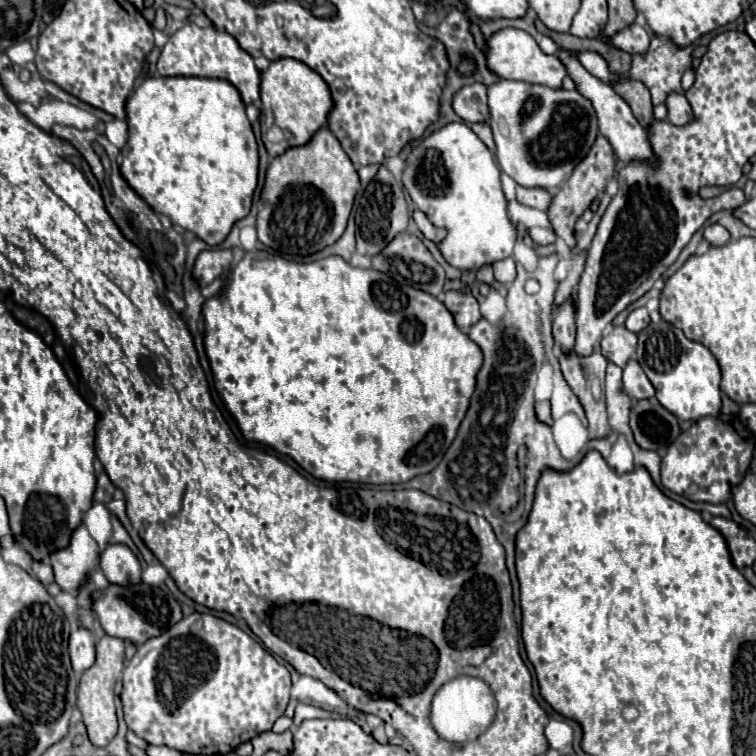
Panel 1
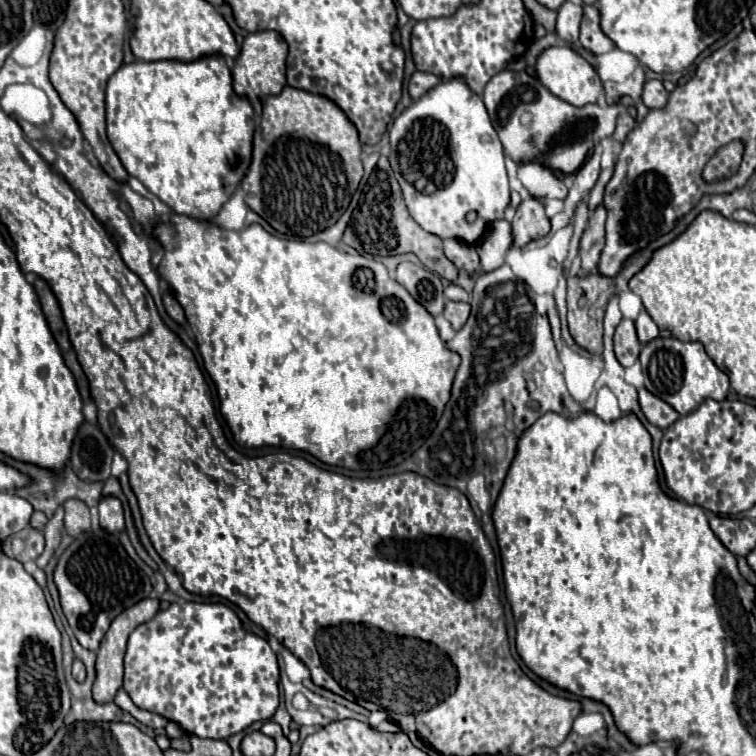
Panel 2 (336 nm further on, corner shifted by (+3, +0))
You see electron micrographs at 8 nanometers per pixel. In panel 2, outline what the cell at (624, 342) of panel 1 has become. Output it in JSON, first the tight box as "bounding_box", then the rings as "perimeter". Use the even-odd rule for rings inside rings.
{"bounding_box":[615,320,641,366],"perimeter":[[[623,320],[617,330],[615,330],[615,354],[621,366],[631,366],[637,362],[641,352],[641,344],[635,334],[635,324],[633,320]]]}

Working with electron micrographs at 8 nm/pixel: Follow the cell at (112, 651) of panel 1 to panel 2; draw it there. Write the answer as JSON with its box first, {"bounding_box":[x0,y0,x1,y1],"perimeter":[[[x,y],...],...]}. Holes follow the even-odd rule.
{"bounding_box":[93,598,159,704],"perimeter":[[[143,598],[137,604],[133,604],[131,608],[123,610],[111,622],[111,626],[109,626],[109,630],[107,630],[103,642],[101,642],[101,648],[97,652],[97,678],[95,678],[95,684],[93,684],[93,698],[97,702],[101,702],[101,704],[111,702],[115,692],[121,688],[121,684],[123,684],[123,656],[125,656],[127,638],[141,622],[147,622],[149,618],[153,618],[153,614],[157,614],[157,610],[159,610],[159,600],[157,598]]]}

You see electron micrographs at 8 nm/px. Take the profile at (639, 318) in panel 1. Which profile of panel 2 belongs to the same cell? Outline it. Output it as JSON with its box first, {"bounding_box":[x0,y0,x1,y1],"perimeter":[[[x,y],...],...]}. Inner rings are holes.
{"bounding_box":[635,310,659,344],"perimeter":[[[641,310],[641,314],[637,316],[635,326],[637,326],[637,336],[639,336],[641,344],[647,344],[647,342],[651,342],[653,338],[659,336],[657,324],[651,320],[651,316],[645,310]]]}

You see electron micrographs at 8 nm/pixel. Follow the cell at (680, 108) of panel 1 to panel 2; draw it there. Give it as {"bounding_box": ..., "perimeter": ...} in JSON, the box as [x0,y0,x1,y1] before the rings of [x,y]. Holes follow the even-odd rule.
{"bounding_box":[641,80,667,108],"perimeter":[[[647,80],[643,84],[641,100],[643,98],[645,98],[647,108],[663,108],[667,104],[667,92],[665,92],[661,80]]]}

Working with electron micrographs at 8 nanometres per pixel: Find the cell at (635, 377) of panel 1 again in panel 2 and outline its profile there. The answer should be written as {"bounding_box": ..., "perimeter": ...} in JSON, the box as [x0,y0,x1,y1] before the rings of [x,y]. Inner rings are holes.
{"bounding_box":[639,388,679,430],"perimeter":[[[645,388],[639,390],[639,402],[641,402],[641,408],[643,408],[647,420],[649,420],[653,426],[661,428],[661,430],[669,428],[669,426],[679,418],[679,414],[677,414],[677,410],[675,410],[673,406],[669,406],[669,404],[663,402],[661,398],[653,396],[653,394],[647,392]]]}

